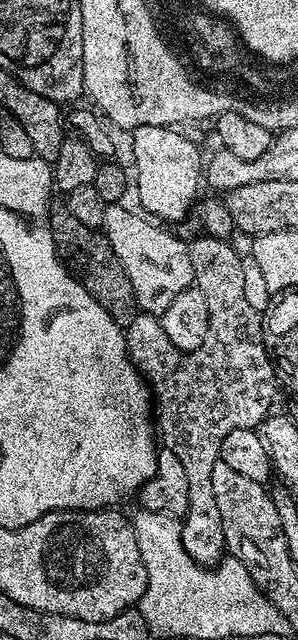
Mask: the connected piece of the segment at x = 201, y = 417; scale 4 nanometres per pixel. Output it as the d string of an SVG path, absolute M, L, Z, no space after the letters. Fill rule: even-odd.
M212 265L212 277L216 277L216 281L212 281L212 289L216 289L216 285L232 285L232 281L236 281L236 289L216 289L216 321L220 321L220 325L216 325L216 333L220 333L220 337L216 337L216 349L196 349L192 353L188 353L188 361L184 361L184 369L176 369L176 381L172 381L172 389L168 389L168 393L160 393L159 399L154 401L154 429L158 434L159 440L162 442L163 448L174 451L174 455L178 455L178 460L182 462L182 467L186 471L186 483L190 483L190 503L188 510L183 515L182 524L180 526L180 538L182 539L182 547L186 547L186 551L199 565L212 567L217 564L225 556L224 536L222 535L222 515L218 515L218 502L214 499L214 463L221 460L222 454L220 448L226 439L226 435L230 435L230 431L235 429L256 429L268 416L273 408L272 396L278 390L278 378L276 368L272 366L272 360L268 357L268 353L264 349L264 327L262 324L262 314L254 311L254 307L250 307L250 303L246 303L246 295L242 295L242 271L236 273L228 273L228 269L240 269L240 265ZM236 333L240 333L240 349L236 349Z

